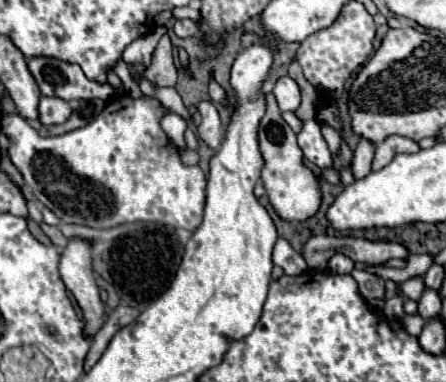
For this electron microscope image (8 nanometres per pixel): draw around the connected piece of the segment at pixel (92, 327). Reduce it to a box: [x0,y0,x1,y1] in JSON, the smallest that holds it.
[60,240,104,338]

